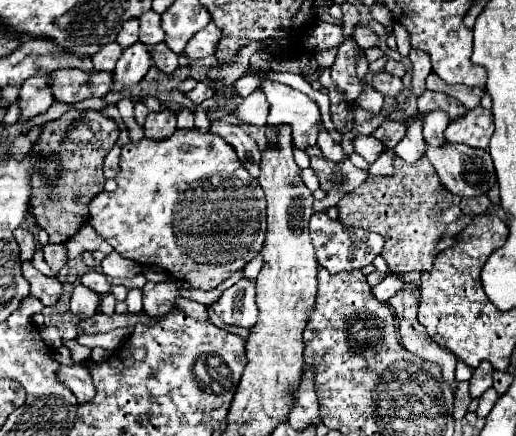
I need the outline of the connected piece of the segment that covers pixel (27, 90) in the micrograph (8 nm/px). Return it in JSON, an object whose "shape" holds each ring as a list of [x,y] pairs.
{"shape":[[[37,70],[35,76],[27,78],[21,86],[21,92],[19,92],[19,98],[21,98],[21,116],[25,120],[45,112],[53,102],[53,88],[49,84],[49,72],[45,70]]]}

